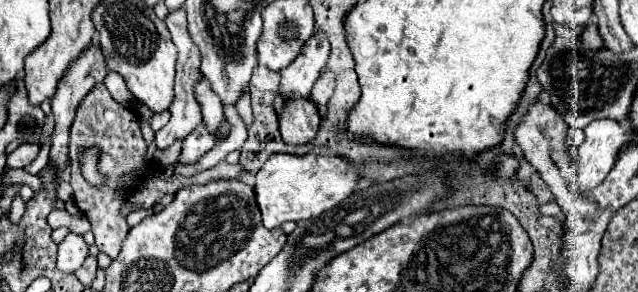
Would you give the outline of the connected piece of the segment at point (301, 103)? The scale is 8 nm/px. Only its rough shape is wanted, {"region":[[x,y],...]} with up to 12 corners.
{"region":[[310,98],[282,102],[278,114],[286,144],[316,136],[318,108]]}

